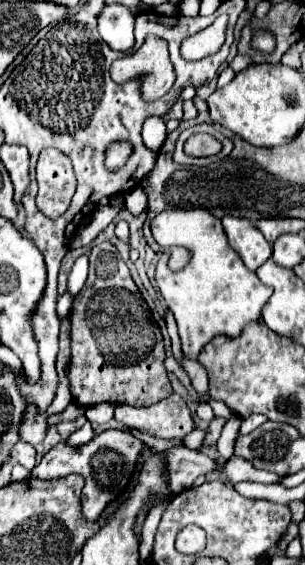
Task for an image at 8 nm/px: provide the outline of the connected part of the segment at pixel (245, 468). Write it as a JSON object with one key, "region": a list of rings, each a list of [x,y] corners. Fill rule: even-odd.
{"region":[[[232,456],[224,466],[222,466],[222,472],[226,476],[226,480],[230,480],[232,484],[236,482],[242,482],[242,480],[250,480],[250,482],[262,482],[262,484],[276,484],[280,482],[278,474],[270,474],[266,470],[256,470],[250,462],[238,458],[238,456]]]}

